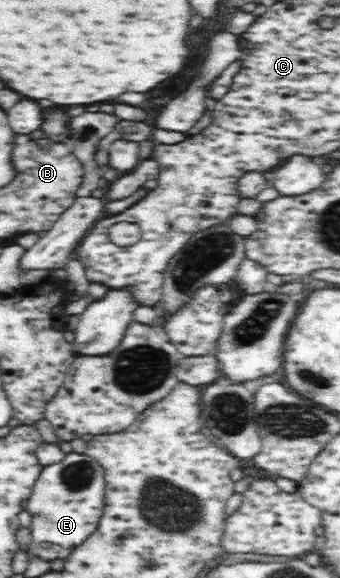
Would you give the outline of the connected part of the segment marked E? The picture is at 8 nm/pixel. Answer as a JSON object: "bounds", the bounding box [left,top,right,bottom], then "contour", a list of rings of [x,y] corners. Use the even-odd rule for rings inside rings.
{"bounds":[26,452,104,561],"contour":[[[71,452],[60,463],[43,466],[26,505],[32,516],[26,553],[42,561],[65,560],[94,533],[102,515],[104,486],[103,469],[88,455]]]}

